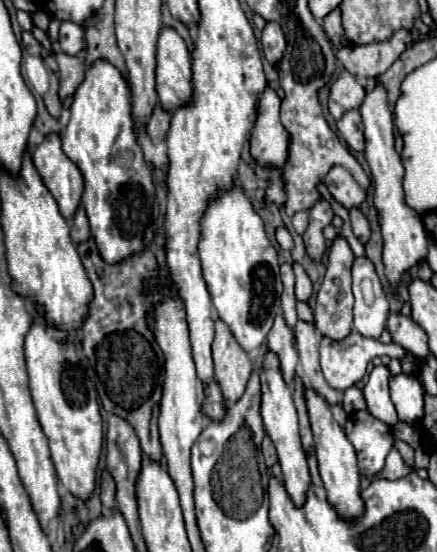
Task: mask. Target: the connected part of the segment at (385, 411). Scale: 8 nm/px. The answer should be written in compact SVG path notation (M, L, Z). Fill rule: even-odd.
M376 366L370 372L368 384L364 386L364 398L368 404L368 412L372 416L386 422L388 426L396 426L398 414L396 414L396 408L388 394L388 378L390 378L388 366Z

